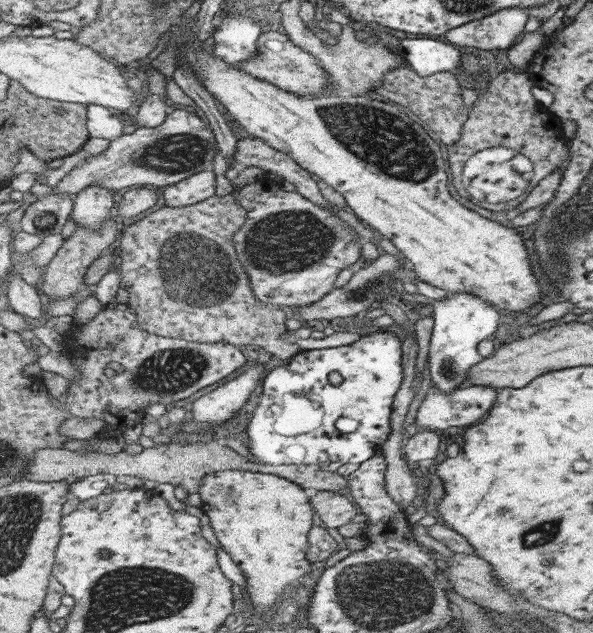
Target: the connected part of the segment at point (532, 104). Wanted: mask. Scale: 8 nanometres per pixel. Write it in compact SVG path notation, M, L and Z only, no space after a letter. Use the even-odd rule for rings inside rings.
M506 70L485 87L482 95L473 103L469 119L464 123L462 139L448 146L450 156L451 185L459 195L478 207L489 211L506 211L514 214L517 207L527 200L527 196L536 189L543 179L556 175L561 169L567 169L573 160L571 136L564 130L563 120L544 106L533 93L533 82L528 72ZM506 147L517 150L532 160L535 167L535 178L526 192L504 203L486 203L472 198L463 185L463 170L467 162L476 153L489 148Z

